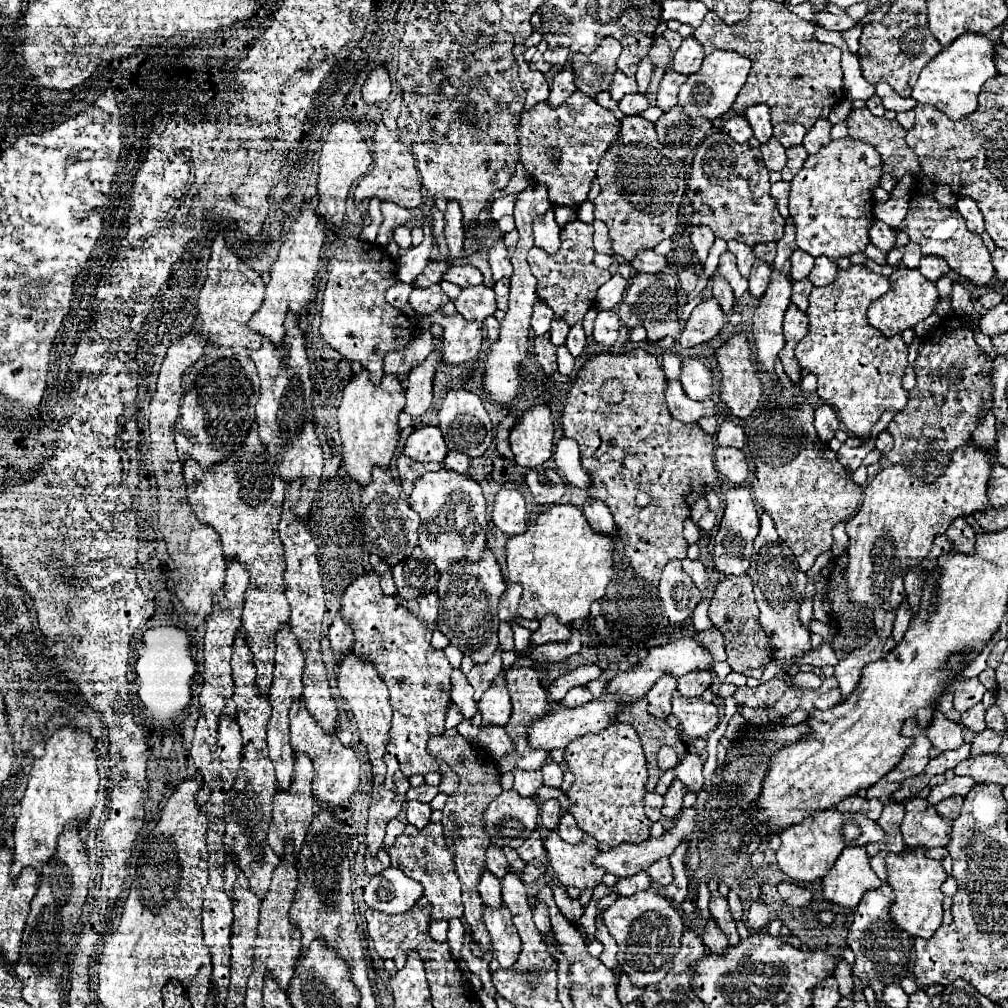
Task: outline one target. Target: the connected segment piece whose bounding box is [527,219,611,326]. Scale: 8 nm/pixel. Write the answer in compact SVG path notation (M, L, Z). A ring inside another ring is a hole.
M580 220L569 222L560 233L561 247L557 254L547 254L545 250L533 246L527 254L533 276L537 278L537 296L543 300L555 316L563 318L569 326L583 322L589 308L595 306L597 290L611 278L609 270L597 268L593 262L593 226Z

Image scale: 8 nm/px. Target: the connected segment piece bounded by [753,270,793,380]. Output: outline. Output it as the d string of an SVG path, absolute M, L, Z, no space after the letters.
M779 270L771 272L771 284L753 314L753 338L757 362L775 380L773 362L783 348L783 314L791 304L791 278Z

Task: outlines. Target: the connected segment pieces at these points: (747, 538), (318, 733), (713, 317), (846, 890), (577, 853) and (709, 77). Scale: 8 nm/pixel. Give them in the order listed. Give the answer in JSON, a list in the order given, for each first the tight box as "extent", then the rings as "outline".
[{"extent":[713,488,759,576],"outline":[[[733,488],[727,492],[725,496],[725,512],[719,524],[719,530],[715,534],[715,550],[713,550],[713,558],[715,558],[715,568],[727,576],[735,574],[745,574],[749,568],[749,558],[753,552],[753,540],[759,534],[759,514],[755,510],[753,498],[749,494],[747,488]]]},{"extent":[291,700,359,806],"outline":[[[293,700],[291,712],[291,746],[295,752],[303,752],[313,762],[313,794],[327,806],[345,806],[349,798],[359,788],[359,760],[355,752],[341,744],[335,732],[325,732],[311,712],[307,710],[303,700]]]},{"extent":[679,296,725,346],"outline":[[[711,296],[701,300],[695,310],[691,312],[689,320],[683,326],[683,332],[679,336],[681,346],[697,346],[707,340],[711,340],[721,326],[725,324],[725,312],[721,310],[719,302]]]},{"extent":[823,848,881,908],"outline":[[[845,848],[835,866],[823,878],[825,898],[847,908],[855,908],[867,890],[879,886],[881,880],[871,870],[865,848]]]},{"extent":[545,830,605,890],"outline":[[[551,830],[545,838],[545,850],[555,876],[563,886],[577,886],[579,890],[587,890],[601,884],[605,868],[593,864],[593,858],[601,852],[599,846],[585,842],[569,844],[561,840],[555,830]]]},{"extent":[681,50,751,118],"outline":[[[715,50],[713,54],[705,56],[703,60],[703,66],[699,72],[691,74],[689,80],[685,82],[685,86],[681,86],[681,106],[685,108],[685,112],[691,116],[691,118],[697,118],[697,116],[703,116],[703,118],[719,118],[723,116],[735,102],[739,90],[743,88],[745,80],[747,80],[747,74],[751,70],[751,60],[741,56],[741,54],[733,54],[733,52],[721,52],[721,50]]]}]

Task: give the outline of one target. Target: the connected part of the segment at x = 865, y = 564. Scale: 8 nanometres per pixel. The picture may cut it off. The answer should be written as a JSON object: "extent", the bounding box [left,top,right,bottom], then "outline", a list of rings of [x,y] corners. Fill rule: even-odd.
{"extent":[845,440,995,610],"outline":[[[973,440],[955,450],[947,472],[933,484],[921,482],[927,462],[917,456],[911,468],[887,466],[863,490],[861,510],[845,524],[849,536],[847,548],[847,586],[849,602],[871,610],[895,610],[903,602],[903,576],[909,568],[919,566],[929,554],[937,534],[945,534],[949,524],[959,516],[989,510],[985,486],[989,480],[995,452],[979,450]]]}

